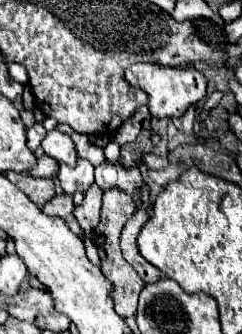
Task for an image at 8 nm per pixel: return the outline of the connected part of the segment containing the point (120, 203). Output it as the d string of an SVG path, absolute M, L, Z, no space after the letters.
M109 189L103 193L103 209L101 209L101 221L95 227L95 243L97 243L97 251L101 257L101 269L105 273L105 277L115 285L115 293L113 293L113 301L115 301L115 311L121 317L133 317L137 313L137 299L141 289L145 287L143 279L137 275L137 271L123 259L121 249L119 249L119 235L123 231L123 225L127 223L127 219L135 213L135 203L133 199L119 191L119 189Z

